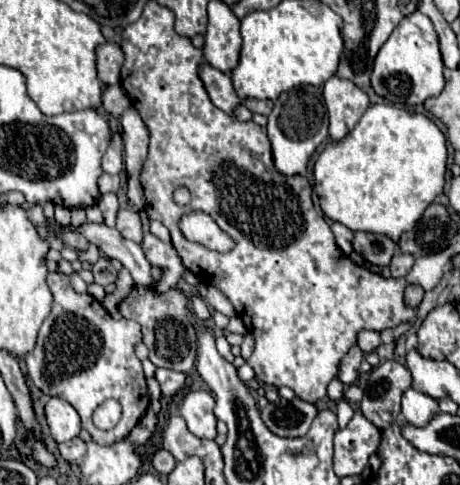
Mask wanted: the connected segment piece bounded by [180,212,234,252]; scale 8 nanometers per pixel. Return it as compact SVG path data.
M192 212L180 220L180 228L186 238L194 242L202 242L204 246L218 252L228 252L234 246L232 238L224 234L208 214Z

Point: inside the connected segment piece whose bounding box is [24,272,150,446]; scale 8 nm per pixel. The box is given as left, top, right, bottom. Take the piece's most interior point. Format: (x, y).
(82, 354)

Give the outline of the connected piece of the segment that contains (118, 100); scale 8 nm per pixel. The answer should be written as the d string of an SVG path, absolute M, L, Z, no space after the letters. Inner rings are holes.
M114 84L114 86L108 86L102 94L102 108L112 114L112 116L120 116L126 108L130 106L130 98L126 96L124 88L120 84Z

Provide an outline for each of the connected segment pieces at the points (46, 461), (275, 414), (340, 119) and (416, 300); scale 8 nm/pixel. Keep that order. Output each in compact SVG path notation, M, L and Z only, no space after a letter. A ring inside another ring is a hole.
M36 442L36 446L34 446L34 458L40 462L40 464L44 464L44 466L48 466L48 468L54 468L54 456L48 452L48 448L42 444L42 442Z
M278 398L262 410L262 420L274 434L284 438L298 438L310 430L316 414L318 408L312 402L304 402L300 398Z
M332 76L328 82L324 82L322 94L328 114L328 136L338 142L350 134L370 102L354 82L338 76Z
M408 286L404 292L404 302L406 302L406 306L416 308L422 302L422 296L424 296L424 290L420 286Z

